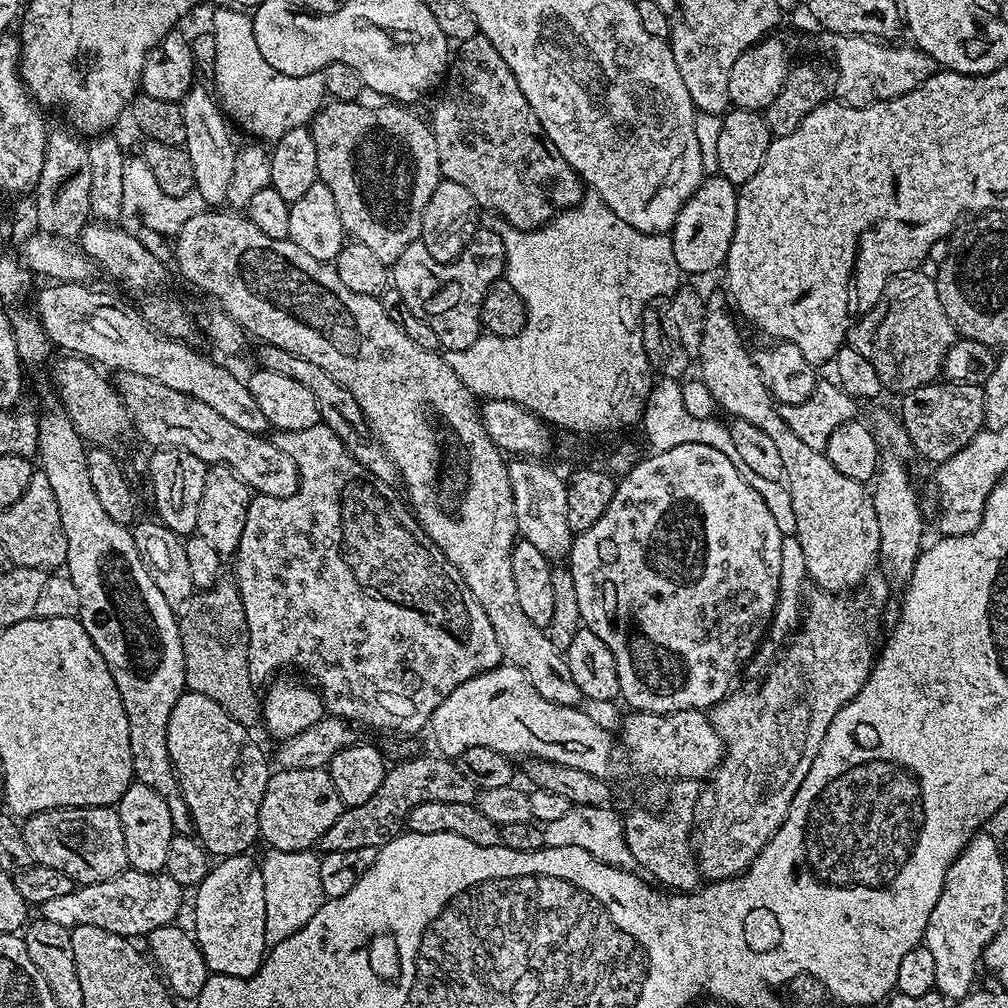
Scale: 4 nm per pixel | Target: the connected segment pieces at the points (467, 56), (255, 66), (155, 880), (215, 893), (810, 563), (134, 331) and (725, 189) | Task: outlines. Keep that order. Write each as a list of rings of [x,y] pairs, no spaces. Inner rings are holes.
[[[477,34],[459,41],[457,48],[460,49],[457,52],[455,49],[454,59],[446,73],[444,98],[437,102],[430,119],[438,146],[441,177],[458,182],[458,186],[466,186],[481,209],[489,208],[496,212],[492,214],[509,223],[512,229],[521,228],[529,232],[531,228],[540,228],[584,199],[586,188],[580,173],[573,170],[566,158],[562,158],[558,146],[550,142],[544,123],[538,114],[534,114],[530,102],[526,102],[526,94],[522,94],[518,78],[514,78],[510,66],[502,62],[502,54],[494,50],[494,42]]]
[[[215,9],[210,31],[216,38],[216,66],[212,77],[215,97],[223,113],[254,134],[255,139],[275,142],[294,128],[305,127],[327,101],[324,72],[284,75],[262,57],[254,39],[251,17],[241,9]]]
[[[128,868],[119,873],[114,878],[105,881],[94,882],[93,884],[81,884],[73,887],[70,894],[62,894],[59,898],[54,898],[50,902],[39,905],[39,919],[49,920],[50,922],[58,922],[58,926],[66,926],[73,929],[76,925],[82,926],[98,926],[110,930],[119,936],[127,936],[129,938],[147,937],[149,932],[157,930],[159,927],[175,925],[178,918],[176,915],[180,912],[180,907],[184,904],[184,896],[186,890],[178,882],[174,882],[174,878],[170,878],[170,874],[166,871],[162,872],[139,872],[133,868]]]
[[[241,854],[238,856],[226,856],[217,859],[215,863],[209,867],[206,878],[202,878],[202,882],[196,885],[194,895],[196,895],[196,930],[194,929],[194,937],[197,946],[200,947],[201,954],[205,958],[205,964],[208,967],[209,973],[217,976],[233,976],[234,978],[246,978],[252,976],[264,964],[264,957],[266,955],[266,945],[264,943],[265,927],[266,927],[266,885],[263,882],[262,868],[255,860],[251,860],[251,855]]]
[[[720,292],[707,293],[704,301],[706,326],[698,357],[699,375],[721,413],[729,412],[732,418],[758,426],[774,441],[782,457],[783,483],[788,484],[788,504],[792,507],[792,524],[796,527],[794,535],[802,546],[802,554],[806,554],[809,581],[813,585],[816,583],[822,592],[851,593],[851,588],[860,583],[861,587],[873,575],[872,567],[881,559],[878,514],[874,514],[872,493],[863,483],[842,474],[825,453],[806,446],[783,421],[753,353],[748,353],[744,345],[729,297]]]
[[[52,282],[47,286],[49,288],[41,290],[40,297],[38,297],[39,292],[35,297],[37,300],[34,312],[40,317],[46,334],[57,349],[65,348],[68,352],[77,352],[75,354],[77,357],[95,362],[105,369],[116,368],[117,373],[142,374],[146,378],[154,378],[154,382],[162,382],[162,386],[170,386],[170,390],[182,390],[182,394],[190,394],[190,398],[198,398],[198,402],[206,402],[206,406],[218,410],[218,414],[222,414],[222,418],[227,418],[229,422],[234,422],[238,430],[246,430],[255,436],[264,436],[269,431],[270,425],[266,414],[262,414],[258,402],[254,402],[254,394],[250,394],[247,383],[243,379],[239,380],[230,369],[215,364],[210,357],[195,352],[191,348],[193,346],[191,343],[173,340],[171,336],[164,336],[161,332],[157,332],[150,327],[148,321],[133,305],[132,309],[127,304],[129,301],[123,295],[120,297],[111,296],[108,292],[95,292],[94,289],[88,288],[92,286],[87,283]]]
[[[708,174],[700,181],[698,190],[694,190],[694,194],[686,201],[670,233],[674,258],[681,273],[712,272],[727,261],[738,218],[737,191],[737,185],[726,177]]]

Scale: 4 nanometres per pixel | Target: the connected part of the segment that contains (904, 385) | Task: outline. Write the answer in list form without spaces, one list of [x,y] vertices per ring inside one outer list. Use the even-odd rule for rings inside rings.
[[[913,270],[889,280],[880,301],[852,325],[850,344],[874,366],[888,392],[913,392],[933,383],[943,373],[946,354],[958,338],[946,310],[942,310],[935,279],[922,273]]]

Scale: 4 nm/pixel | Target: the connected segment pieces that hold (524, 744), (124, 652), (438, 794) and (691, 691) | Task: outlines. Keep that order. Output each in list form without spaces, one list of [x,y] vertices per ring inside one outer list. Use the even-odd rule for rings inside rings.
[[[501,663],[499,668],[483,672],[470,682],[464,682],[445,698],[430,721],[432,736],[445,757],[455,758],[470,746],[490,746],[509,758],[524,756],[548,760],[552,764],[574,766],[595,776],[607,777],[612,764],[613,733],[586,718],[579,707],[567,708],[546,702],[534,686],[513,664]]]
[[[52,396],[45,398],[44,409],[38,412],[38,446],[36,450],[38,453],[39,471],[46,474],[51,488],[54,489],[54,498],[58,498],[58,510],[62,518],[62,530],[66,534],[66,546],[68,547],[66,574],[74,582],[74,586],[78,586],[78,598],[80,599],[80,615],[78,619],[80,625],[84,627],[86,634],[90,634],[90,642],[94,642],[98,654],[102,654],[102,658],[114,678],[114,686],[118,686],[118,694],[122,698],[122,706],[126,710],[126,722],[130,726],[130,758],[132,759],[133,777],[139,783],[150,786],[150,790],[154,790],[154,794],[158,794],[158,798],[162,798],[162,802],[166,802],[166,810],[170,810],[170,822],[172,823],[173,833],[181,836],[193,835],[194,825],[192,823],[192,815],[190,814],[190,806],[186,806],[186,798],[182,794],[180,783],[176,777],[176,768],[170,758],[170,746],[166,742],[166,730],[170,722],[170,710],[174,710],[174,702],[178,702],[180,695],[186,691],[184,682],[184,659],[182,658],[182,638],[180,637],[180,622],[177,613],[166,602],[166,598],[162,598],[162,590],[158,590],[158,586],[154,586],[154,578],[150,578],[148,568],[144,565],[142,558],[138,554],[138,546],[134,542],[131,531],[125,525],[114,522],[114,518],[110,518],[110,514],[106,514],[102,502],[98,502],[98,494],[94,494],[94,486],[90,482],[90,469],[86,467],[86,458],[88,457],[86,442],[80,437],[80,431],[76,428],[76,423],[73,422],[71,414],[68,413],[63,399],[55,400]],[[104,574],[106,574],[106,578],[112,578],[112,600],[114,600],[112,602],[112,608],[108,606],[108,602],[104,598],[104,588],[106,588]]]
[[[443,755],[416,756],[413,760],[404,760],[387,769],[382,778],[382,786],[374,790],[370,802],[362,802],[357,808],[345,808],[338,822],[322,834],[318,848],[321,853],[338,850],[379,850],[383,844],[389,844],[399,836],[405,827],[410,810],[422,806],[422,802],[462,802],[471,804],[475,801],[478,789],[462,775],[462,770],[451,759]]]
[[[693,443],[690,445],[682,445],[666,450],[665,452],[653,451],[650,456],[637,459],[636,464],[629,472],[623,473],[619,477],[616,489],[614,490],[614,498],[610,501],[610,506],[606,506],[606,514],[602,514],[602,518],[598,518],[598,522],[594,522],[594,526],[590,526],[590,530],[579,533],[572,541],[572,550],[570,553],[570,571],[574,580],[575,593],[578,596],[578,609],[581,611],[583,627],[589,628],[594,634],[598,634],[598,638],[602,638],[602,642],[606,642],[606,646],[610,650],[610,654],[614,654],[614,662],[618,670],[618,682],[620,683],[620,696],[623,703],[628,703],[629,709],[637,712],[681,712],[682,710],[697,710],[711,709],[713,704],[719,704],[721,700],[729,695],[732,683],[736,680],[736,675],[744,668],[744,663],[751,658],[756,652],[756,647],[760,644],[760,639],[766,636],[769,631],[772,616],[776,612],[776,599],[780,597],[780,575],[782,574],[782,542],[785,538],[785,533],[780,532],[780,524],[776,521],[776,516],[772,513],[770,505],[764,501],[764,496],[757,489],[755,483],[746,482],[742,478],[737,468],[737,461],[720,450],[714,450],[711,446],[698,445]]]

